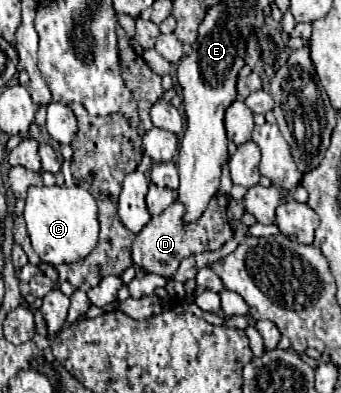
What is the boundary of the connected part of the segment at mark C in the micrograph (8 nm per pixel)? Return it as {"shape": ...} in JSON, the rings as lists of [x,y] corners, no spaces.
{"shape":[[[31,186],[25,198],[25,222],[33,250],[47,264],[71,264],[85,258],[95,246],[99,236],[97,204],[93,196],[81,186]]]}

